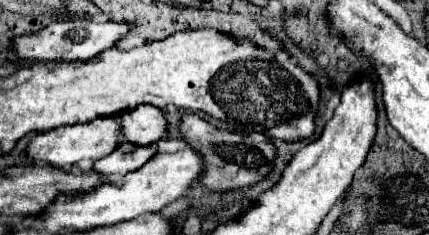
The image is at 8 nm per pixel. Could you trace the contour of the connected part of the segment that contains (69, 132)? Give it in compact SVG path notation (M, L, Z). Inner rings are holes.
M106 116L106 118L96 118L94 122L86 122L86 124L60 126L60 128L34 136L28 146L28 156L32 160L46 160L56 168L64 168L64 166L72 166L72 164L86 164L84 168L90 170L96 160L114 152L124 140L126 138L122 136L120 122L114 116Z

